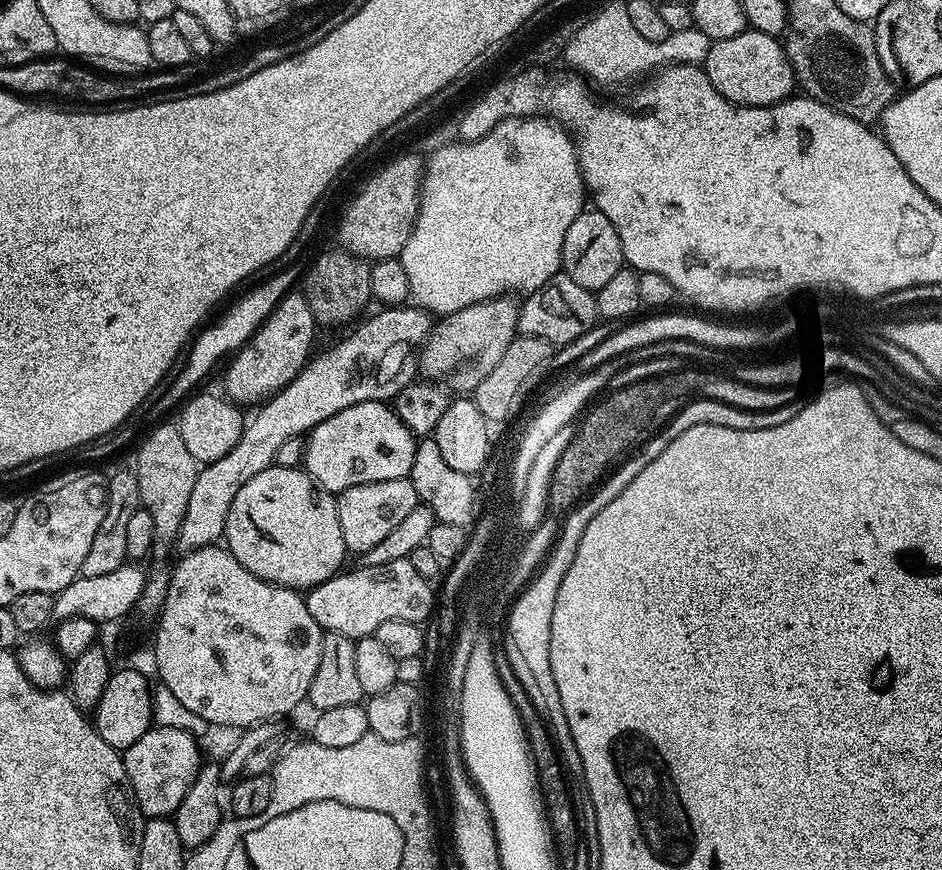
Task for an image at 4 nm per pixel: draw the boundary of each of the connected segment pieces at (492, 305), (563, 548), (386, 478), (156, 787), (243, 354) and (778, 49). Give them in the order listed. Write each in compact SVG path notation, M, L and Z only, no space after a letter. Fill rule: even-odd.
M497 296L494 300L474 302L474 306L466 306L457 312L450 312L443 317L429 332L418 353L418 372L425 381L435 382L441 386L447 386L453 393L471 393L494 366L498 366L502 354L506 354L506 346L516 339L518 333L516 326L520 317L520 304L508 296Z
M692 400L685 408L682 408L679 420L672 425L671 431L664 436L650 438L640 445L628 459L624 460L606 478L604 488L600 488L594 497L582 499L563 517L559 533L548 549L543 564L540 565L535 576L527 582L522 591L513 601L512 607L506 612L508 617L508 657L510 666L514 666L514 674L518 674L518 682L522 682L522 690L530 697L530 702L534 702L534 710L543 718L544 725L548 727L548 735L551 736L556 751L566 769L569 777L583 777L582 758L578 758L578 750L574 746L574 734L570 734L570 722L566 722L566 710L562 710L562 698L558 694L558 685L554 682L554 670L550 670L550 622L554 618L554 602L558 598L558 586L562 578L566 578L566 570L574 563L574 554L578 554L578 542L582 542L582 534L586 526L590 526L590 518L602 510L602 506L614 502L678 434L686 434L699 424L709 424L710 426L726 426L730 430L770 430L770 426L782 426L782 422L790 422L798 414L801 405L793 402L783 404L777 408L739 408L736 404L727 404L721 400Z
M383 400L350 406L326 422L318 422L304 440L302 467L316 487L338 494L366 482L390 482L412 475L417 437Z
M149 728L134 746L123 749L122 755L130 791L137 808L145 817L171 817L178 810L186 790L196 781L200 772L202 757L197 737L186 730Z
M303 291L288 292L247 343L231 357L232 365L224 376L223 391L227 399L240 406L256 406L284 389L313 355L316 331L318 325L314 314L310 314L310 302L306 302Z
M746 30L742 34L734 34L734 38L713 42L702 67L718 94L726 97L731 104L740 104L744 108L778 104L793 95L797 87L796 75L783 43L777 37L761 32Z

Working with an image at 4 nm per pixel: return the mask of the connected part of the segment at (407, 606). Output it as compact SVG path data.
M408 559L386 562L386 566L357 566L353 572L348 571L341 571L326 582L307 589L304 596L310 618L314 618L325 633L357 641L375 634L382 622L405 620L420 624L431 612L433 615L433 585L410 566Z

